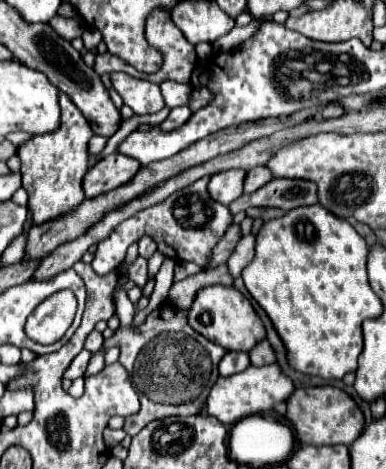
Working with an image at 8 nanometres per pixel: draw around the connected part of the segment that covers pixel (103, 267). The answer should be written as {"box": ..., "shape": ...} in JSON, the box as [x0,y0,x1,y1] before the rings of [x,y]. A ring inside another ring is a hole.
{"box":[92,177,232,275],"shape":[[[202,177],[194,181],[192,185],[172,193],[166,201],[152,205],[148,209],[142,209],[140,213],[132,215],[130,219],[122,221],[104,241],[98,243],[98,249],[92,259],[92,269],[98,275],[112,273],[124,259],[126,249],[136,243],[142,235],[150,235],[156,239],[158,251],[174,261],[192,261],[196,265],[206,265],[210,249],[220,241],[226,227],[232,223],[232,215],[226,205],[220,205],[210,199],[206,191],[208,177]]]}

